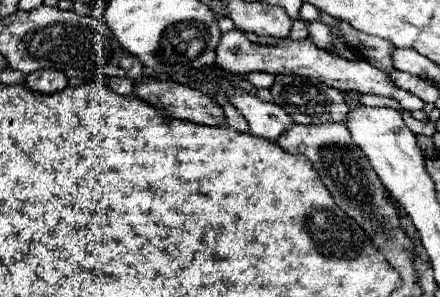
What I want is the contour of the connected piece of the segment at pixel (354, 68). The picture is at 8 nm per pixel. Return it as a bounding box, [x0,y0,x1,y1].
[216,31,424,111]

